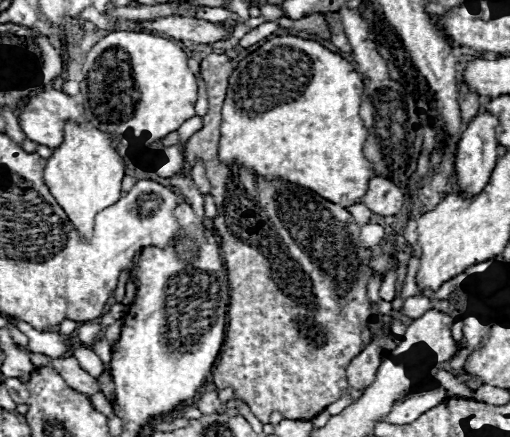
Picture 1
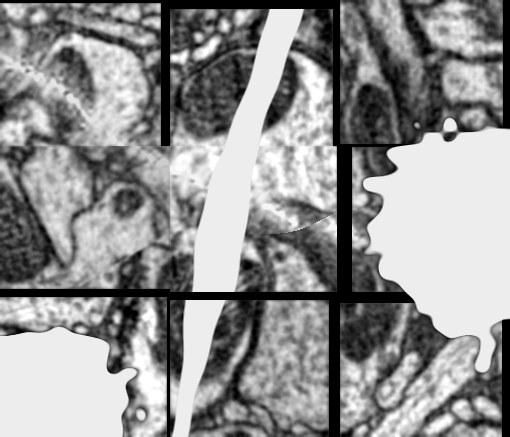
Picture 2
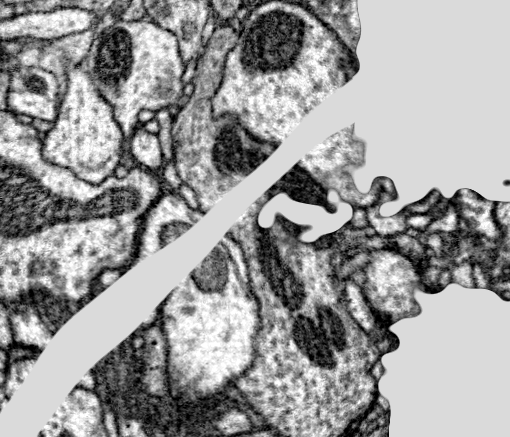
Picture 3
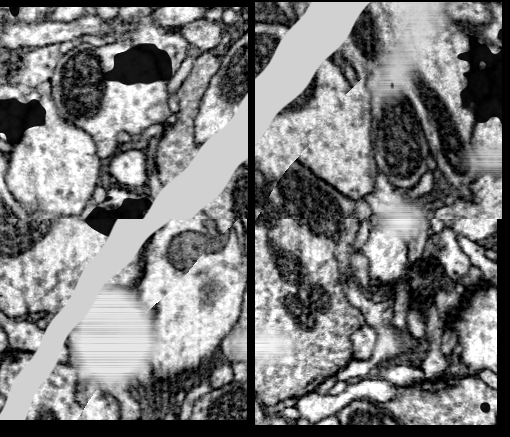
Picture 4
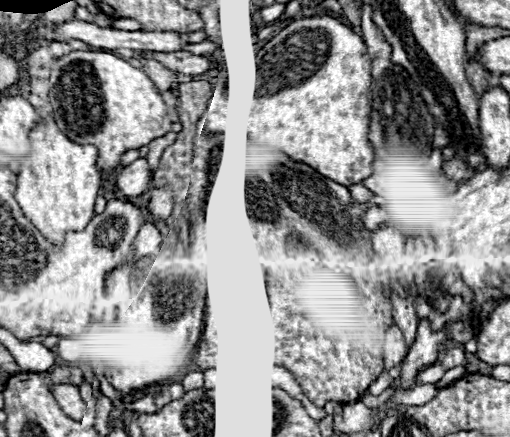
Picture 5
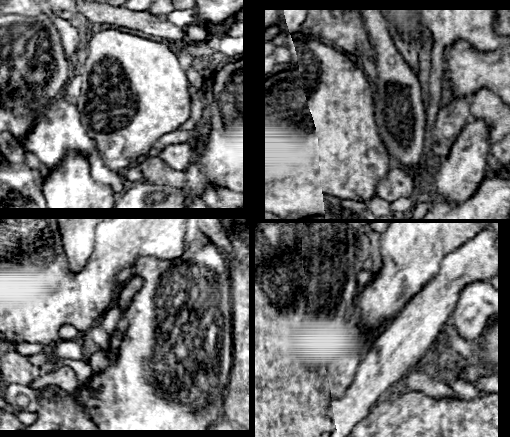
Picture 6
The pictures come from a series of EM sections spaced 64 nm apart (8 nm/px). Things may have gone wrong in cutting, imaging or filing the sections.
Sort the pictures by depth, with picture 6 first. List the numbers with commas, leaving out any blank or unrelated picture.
6, 2, 1, 5, 4, 3

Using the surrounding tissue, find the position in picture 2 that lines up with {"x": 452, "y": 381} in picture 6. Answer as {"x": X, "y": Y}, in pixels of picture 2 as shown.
{"x": 492, "y": 413}

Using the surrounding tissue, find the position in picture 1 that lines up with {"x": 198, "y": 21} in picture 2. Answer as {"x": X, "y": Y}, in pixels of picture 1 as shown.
{"x": 242, "y": 9}

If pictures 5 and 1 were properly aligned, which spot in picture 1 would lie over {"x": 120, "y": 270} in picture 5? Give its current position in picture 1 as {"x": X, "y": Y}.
{"x": 155, "y": 242}

